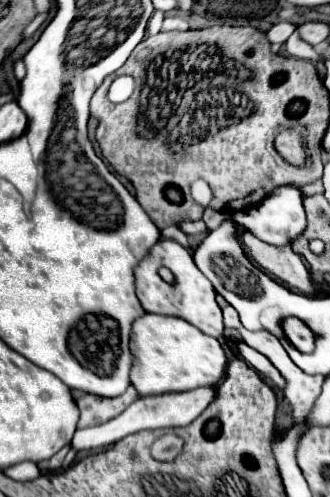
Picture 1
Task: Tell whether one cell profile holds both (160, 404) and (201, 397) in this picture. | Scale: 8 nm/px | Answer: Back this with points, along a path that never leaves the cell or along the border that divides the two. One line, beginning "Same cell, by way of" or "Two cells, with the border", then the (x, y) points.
Same cell, by way of (180, 400)

